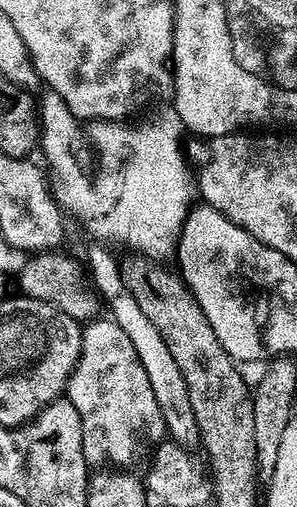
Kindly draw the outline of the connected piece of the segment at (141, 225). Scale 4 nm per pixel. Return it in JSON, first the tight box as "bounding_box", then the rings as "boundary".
{"bounding_box":[39,95,195,258],"boundary":[[[50,95],[49,104],[42,103],[39,108],[39,148],[45,151],[44,163],[49,163],[48,171],[57,175],[61,183],[59,204],[69,212],[98,241],[113,244],[126,244],[129,250],[148,258],[165,258],[174,251],[181,228],[189,217],[189,209],[195,200],[195,176],[189,173],[185,152],[181,149],[183,125],[176,107],[161,108],[146,124],[138,128],[128,128],[125,122],[98,120],[90,123],[89,140],[97,148],[76,148],[69,144],[77,136],[78,125],[63,117],[63,105],[59,97]]]}

